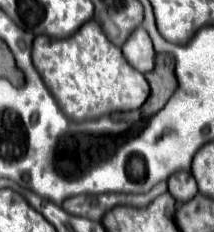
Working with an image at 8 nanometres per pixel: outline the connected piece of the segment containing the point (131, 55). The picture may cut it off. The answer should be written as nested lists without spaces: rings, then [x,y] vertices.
[[[143,26],[135,28],[129,36],[129,40],[121,46],[125,60],[137,68],[139,72],[149,72],[153,70],[153,58],[155,58],[155,50],[151,44],[151,38],[147,34],[147,30]]]

